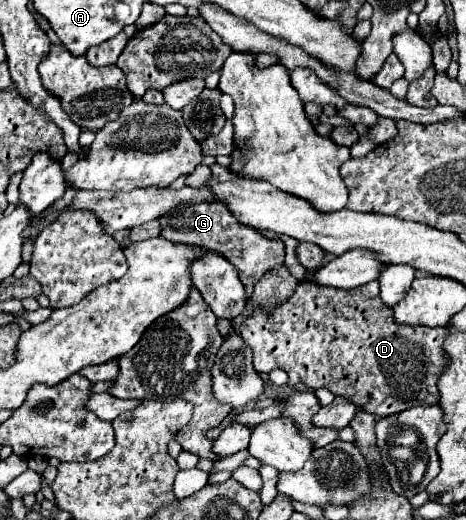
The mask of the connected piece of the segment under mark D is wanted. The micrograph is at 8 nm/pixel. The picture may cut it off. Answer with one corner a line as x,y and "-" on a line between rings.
300,281
292,297
276,305
270,313
254,309
250,317
240,325
242,339
254,351
254,369
258,373
270,373
272,369
284,369
288,373
288,385
296,387
304,383
308,389
328,389
336,397
344,397
366,413
376,417
396,415
400,411
438,403
438,379
446,369
446,355
442,343
448,335
444,327
402,327
394,323
392,309
380,299
378,283
370,281
362,287
342,291
332,287
318,287
312,281

